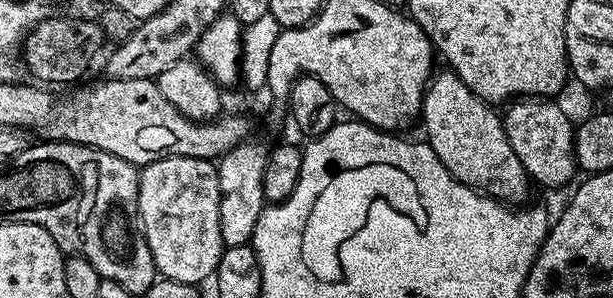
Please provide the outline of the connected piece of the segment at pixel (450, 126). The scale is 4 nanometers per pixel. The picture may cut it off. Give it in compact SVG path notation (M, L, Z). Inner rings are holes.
M437 73L424 92L422 123L428 146L442 160L442 164L458 182L465 182L474 190L505 204L524 204L529 201L530 179L522 160L514 156L510 140L506 140L504 119L495 114L489 103L483 102L457 74ZM525 201L525 202L524 202ZM520 202L520 203L512 203Z

